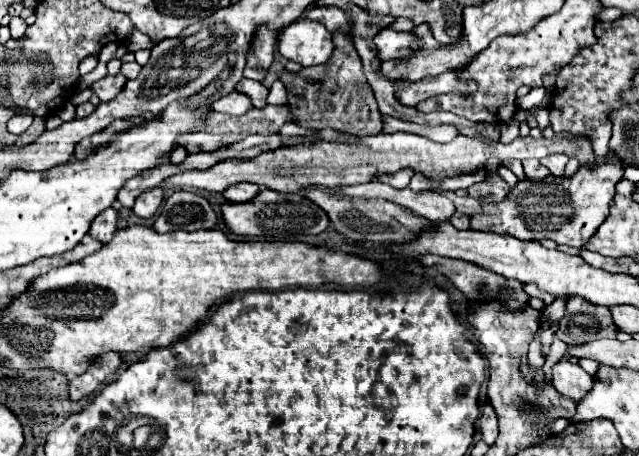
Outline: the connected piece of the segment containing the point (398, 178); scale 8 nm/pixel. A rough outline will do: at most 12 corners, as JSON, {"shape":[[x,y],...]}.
{"shape":[[412,170],[380,174],[376,180],[392,188],[406,188]]}

